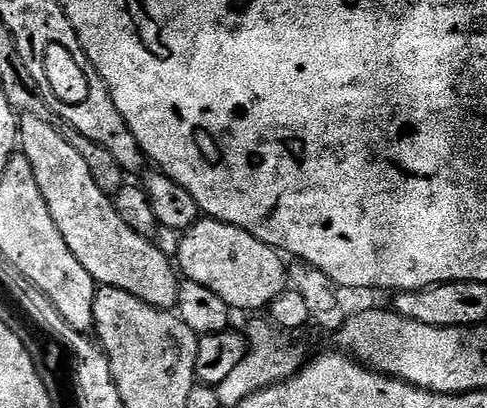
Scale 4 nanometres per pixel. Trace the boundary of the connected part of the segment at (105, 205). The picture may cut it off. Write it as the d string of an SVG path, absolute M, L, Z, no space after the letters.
M36 113L19 116L18 147L26 161L30 161L30 169L34 169L34 181L42 189L50 217L54 217L54 225L62 233L62 241L70 245L70 253L78 257L82 269L100 287L122 289L146 305L172 311L179 301L180 289L173 260L165 257L151 238L140 236L122 221L113 196L98 189L98 181L94 181L84 155L70 145L63 130L60 132L40 118L44 117Z

